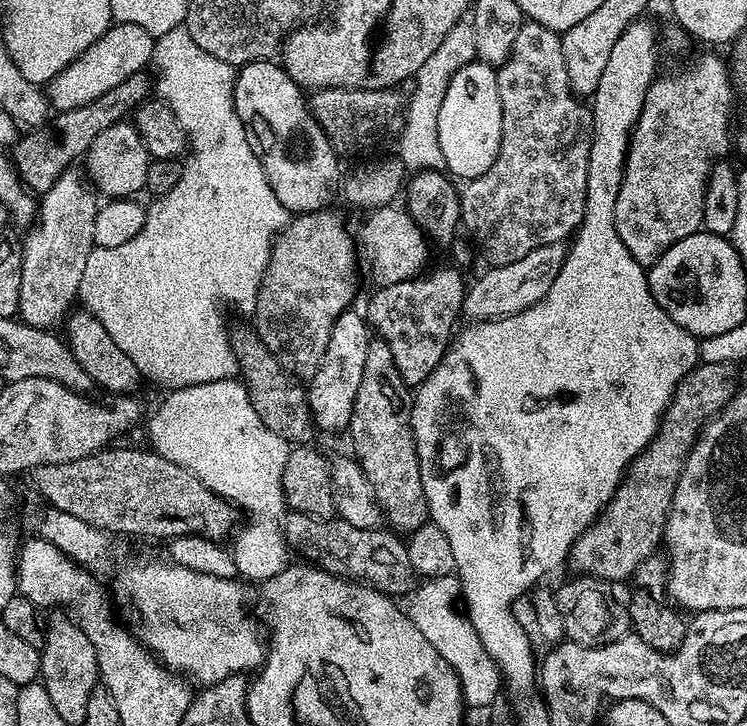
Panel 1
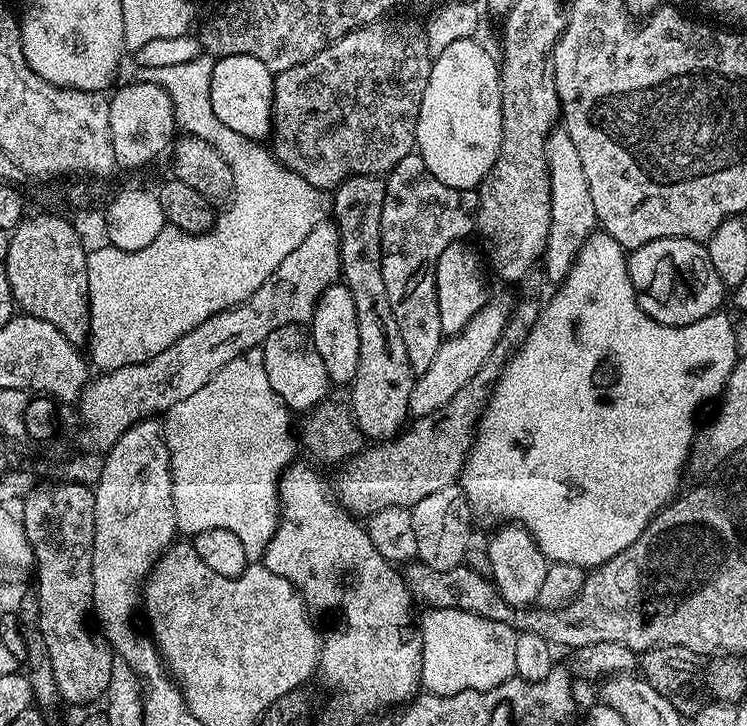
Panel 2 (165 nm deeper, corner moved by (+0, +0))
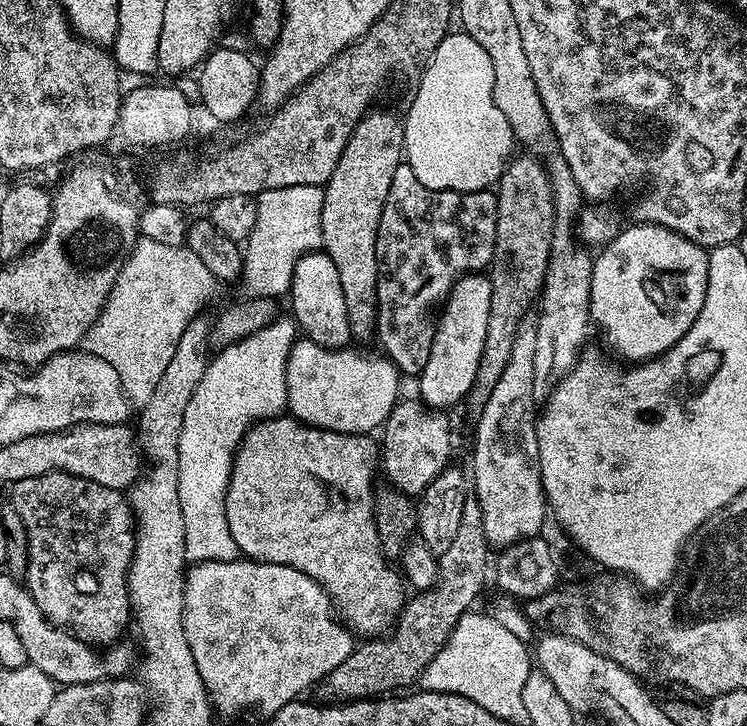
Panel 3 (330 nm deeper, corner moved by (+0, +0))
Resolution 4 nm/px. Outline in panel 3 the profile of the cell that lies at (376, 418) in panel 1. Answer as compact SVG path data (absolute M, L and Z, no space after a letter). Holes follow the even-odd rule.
M369 110L354 128L354 134L334 166L328 183L323 185L324 201L322 202L322 251L334 262L338 270L338 279L342 281L342 294L346 294L346 318L350 318L352 340L368 340L377 335L376 319L378 318L378 274L380 263L376 253L378 242L378 222L386 206L386 194L390 194L390 182L394 182L394 170L406 156L406 124L392 112Z

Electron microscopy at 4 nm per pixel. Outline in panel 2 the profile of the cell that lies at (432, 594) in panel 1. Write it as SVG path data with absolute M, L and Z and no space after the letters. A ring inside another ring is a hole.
M429 608L419 617L422 638L422 674L425 693L453 696L462 690L490 690L516 676L514 642L516 629L490 618L457 608Z

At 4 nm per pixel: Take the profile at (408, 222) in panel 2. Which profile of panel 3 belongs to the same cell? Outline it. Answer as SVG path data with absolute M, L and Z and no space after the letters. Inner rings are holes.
M407 162L394 170L394 182L390 182L390 194L386 194L386 206L378 222L376 253L380 263L378 274L378 318L376 333L387 356L405 377L419 377L430 358L430 346L438 323L438 309L447 301L452 285L461 276L480 274L491 265L496 255L496 213L495 191L451 192L430 190L418 182Z

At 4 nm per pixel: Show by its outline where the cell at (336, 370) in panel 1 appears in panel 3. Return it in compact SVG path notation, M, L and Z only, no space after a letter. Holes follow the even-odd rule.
M322 250L308 252L294 266L292 286L290 289L290 301L292 300L291 315L294 317L299 331L307 339L313 340L323 348L346 348L352 340L350 330L350 318L346 318L346 294L342 294L342 281L338 279L338 270L334 262Z

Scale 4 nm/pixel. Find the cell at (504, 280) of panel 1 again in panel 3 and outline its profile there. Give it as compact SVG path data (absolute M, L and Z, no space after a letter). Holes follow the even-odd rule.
M401 399L388 415L382 435L382 472L388 475L387 483L409 498L416 498L427 491L434 478L449 467L452 456L452 432L448 429L447 415L433 410L419 399Z

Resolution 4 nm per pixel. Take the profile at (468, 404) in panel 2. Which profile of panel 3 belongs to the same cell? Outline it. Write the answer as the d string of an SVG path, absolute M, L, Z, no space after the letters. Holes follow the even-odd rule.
M528 154L532 156L520 156L517 155L515 159L509 163L505 168L504 173L500 176L498 181L498 187L495 189L496 194L496 213L498 214L498 222L496 223L496 255L490 265L490 279L492 282L492 297L490 298L490 322L486 326L486 346L484 347L484 353L482 354L482 362L478 362L478 374L476 375L476 381L474 386L467 394L466 404L474 410L480 410L483 408L484 403L490 398L490 392L494 390L494 384L498 382L498 378L502 378L502 370L506 370L506 364L510 362L510 352L514 350L514 338L518 334L521 324L525 323L526 317L524 316L528 312L528 307L532 303L537 303L538 297L544 290L544 279L548 277L548 263L552 257L552 239L554 238L554 226L556 225L556 210L554 204L554 190L550 184L550 178L548 177L548 170L543 159L540 160L536 157L536 154Z

